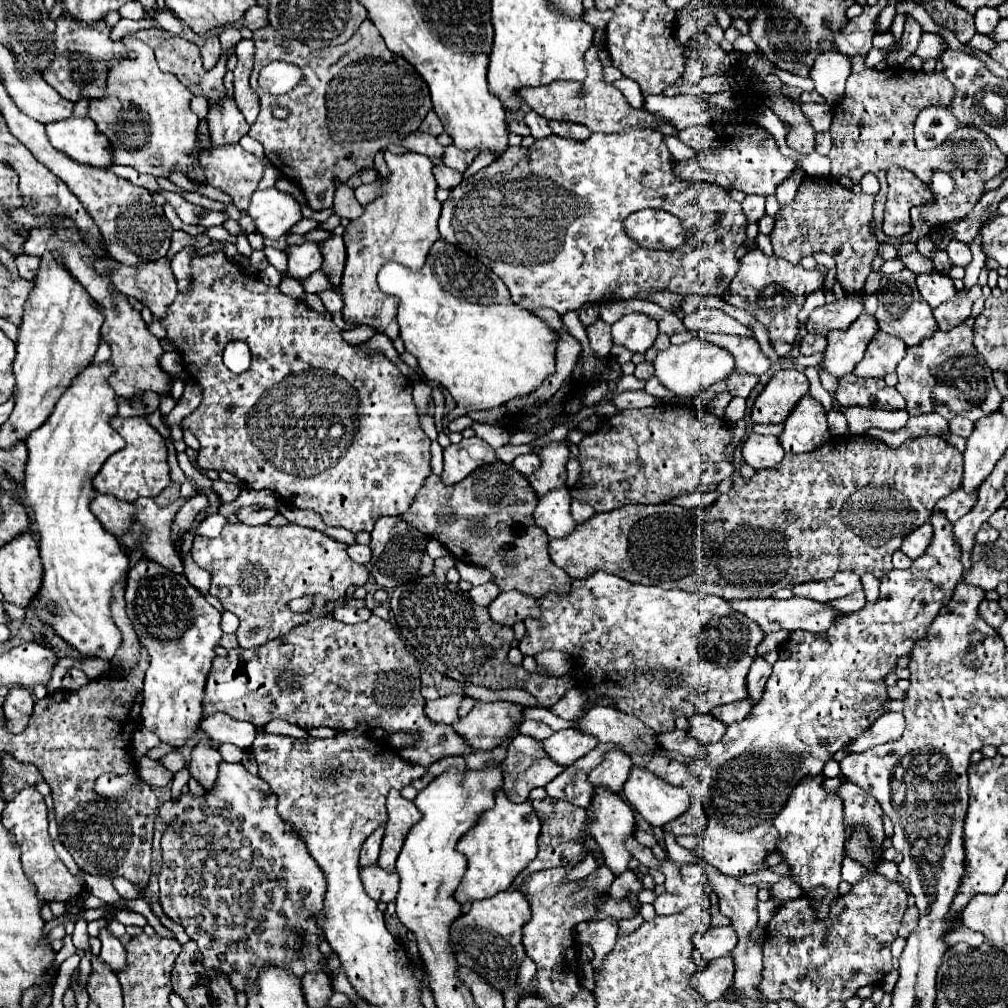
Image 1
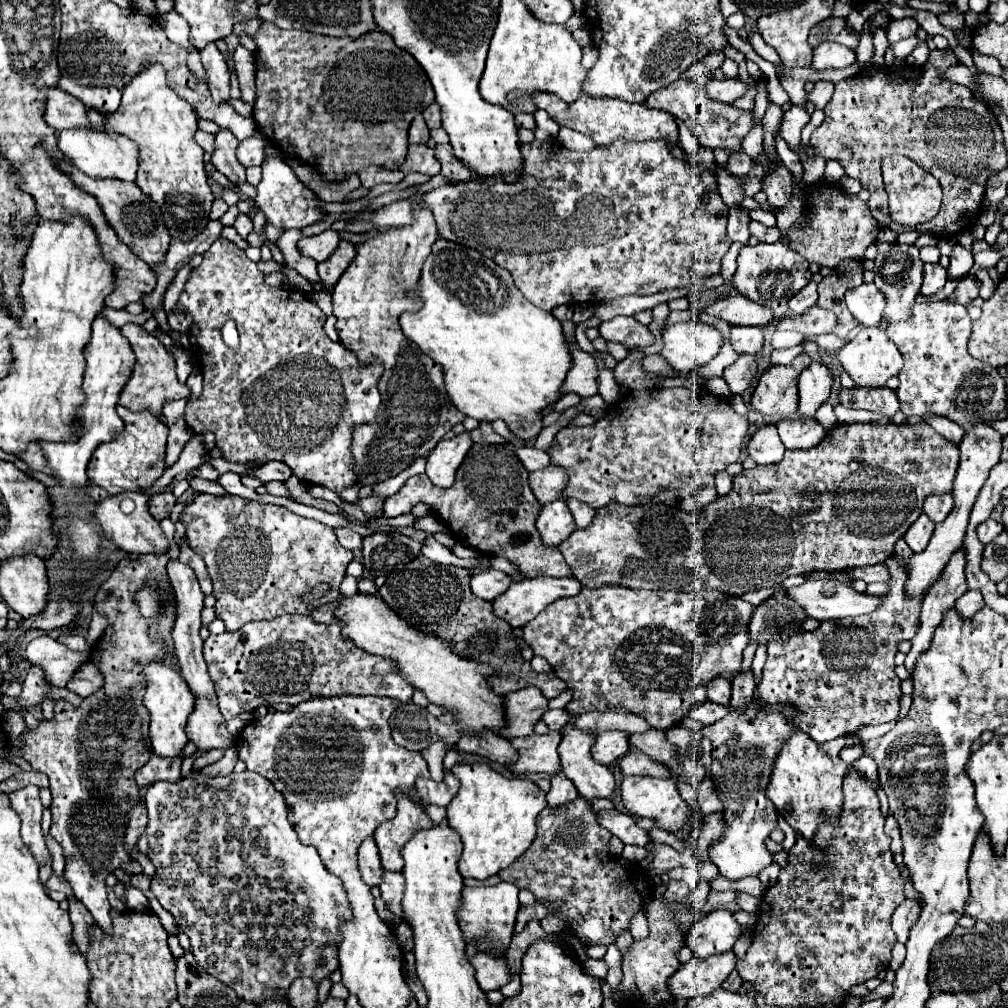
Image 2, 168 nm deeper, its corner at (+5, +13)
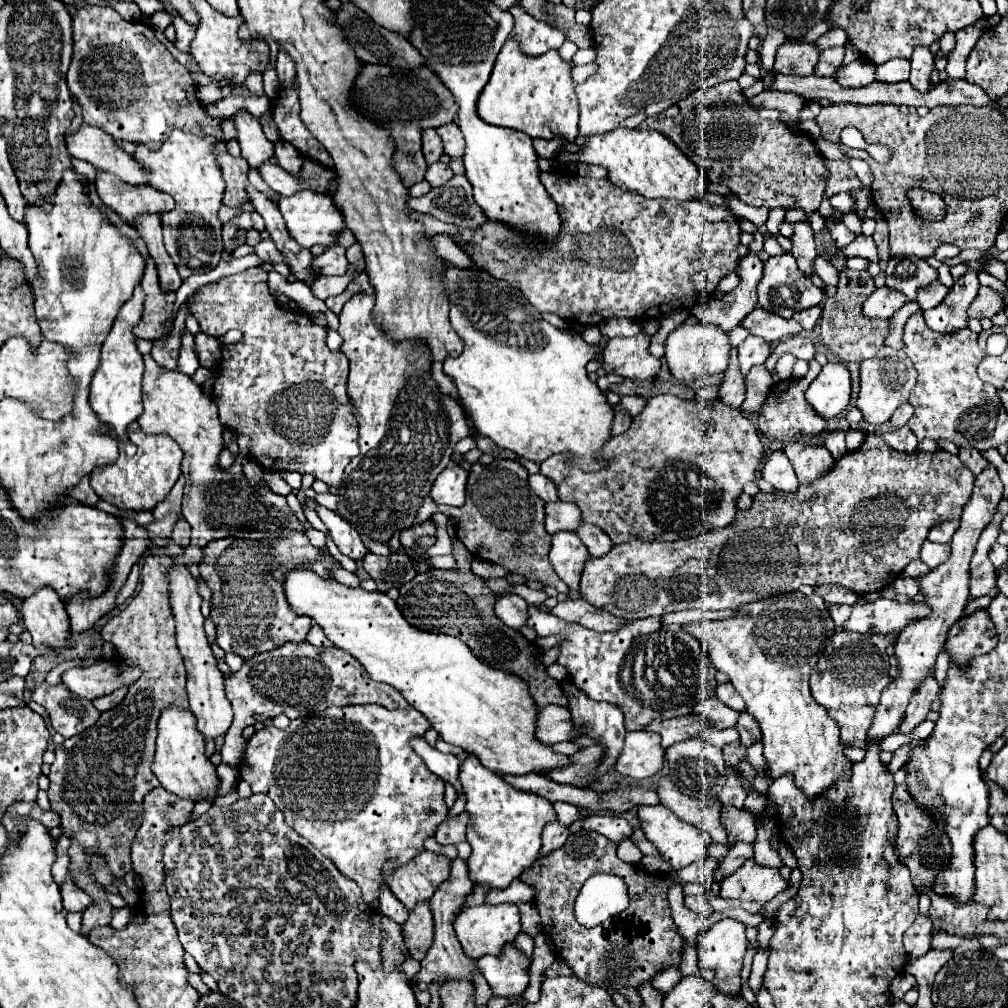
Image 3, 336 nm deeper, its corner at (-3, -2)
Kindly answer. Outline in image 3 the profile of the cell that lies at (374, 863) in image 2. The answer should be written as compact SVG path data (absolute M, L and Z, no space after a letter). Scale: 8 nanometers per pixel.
M382 885L382 889L380 889L380 913L382 915L386 915L388 919L392 919L392 921L396 921L398 925L404 925L406 923L406 919L408 919L408 909L392 895L392 891L386 887L386 885Z

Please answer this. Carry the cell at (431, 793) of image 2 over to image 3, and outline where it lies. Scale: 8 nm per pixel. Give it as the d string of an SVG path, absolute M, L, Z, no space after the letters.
M460 813L452 819L446 819L438 831L436 831L436 841L442 843L442 845L454 845L454 843L460 843L466 839L466 825L468 825L468 815L466 813Z

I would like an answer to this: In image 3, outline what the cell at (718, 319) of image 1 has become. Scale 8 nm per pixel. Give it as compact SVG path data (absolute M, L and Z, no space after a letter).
M756 307L752 313L748 313L746 319L742 321L742 325L752 335L758 335L758 337L766 339L768 343L784 339L784 337L798 335L802 331L802 327L794 319L784 319L780 315L764 311L762 307Z

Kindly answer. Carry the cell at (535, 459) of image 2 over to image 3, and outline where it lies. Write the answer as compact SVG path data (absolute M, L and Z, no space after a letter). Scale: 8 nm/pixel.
M538 473L538 475L530 475L530 487L532 487L534 493L536 493L540 499L544 499L546 503L558 499L556 485L554 485L548 477L544 477L544 475L540 475L540 473Z

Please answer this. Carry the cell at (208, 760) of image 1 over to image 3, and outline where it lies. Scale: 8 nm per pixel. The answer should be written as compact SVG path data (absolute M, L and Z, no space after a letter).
M172 567L170 575L170 603L172 603L172 611L176 617L176 639L178 639L178 649L184 657L184 665L186 665L186 673L188 673L188 701L190 701L190 709L198 721L198 729L204 737L220 737L224 735L230 725L232 725L232 707L226 699L224 693L224 675L220 673L220 669L216 667L216 655L210 649L210 643L206 639L204 633L204 617L200 613L200 603L202 597L196 591L196 581L192 579L190 571L184 567Z

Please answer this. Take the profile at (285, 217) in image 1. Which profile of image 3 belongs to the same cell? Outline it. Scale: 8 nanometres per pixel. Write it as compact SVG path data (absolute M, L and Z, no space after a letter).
M300 191L292 197L282 197L278 201L280 213L284 215L284 221L288 225L290 235L302 245L302 247L314 247L314 245L324 245L330 247L336 243L338 235L344 231L344 221L340 211L332 205L330 195L316 195L312 191Z

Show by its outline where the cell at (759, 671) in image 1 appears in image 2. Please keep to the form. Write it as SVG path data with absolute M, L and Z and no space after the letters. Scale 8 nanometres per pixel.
M742 670L740 674L734 676L732 680L732 700L730 706L732 708L742 708L748 702L752 702L752 694L754 694L754 672L752 670Z

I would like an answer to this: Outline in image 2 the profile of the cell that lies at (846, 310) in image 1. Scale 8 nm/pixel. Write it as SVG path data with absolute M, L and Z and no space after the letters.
M812 306L806 314L778 320L776 330L796 330L796 332L802 332L804 338L810 338L814 334L830 334L836 328L836 324L838 322L834 312L828 312L820 306Z

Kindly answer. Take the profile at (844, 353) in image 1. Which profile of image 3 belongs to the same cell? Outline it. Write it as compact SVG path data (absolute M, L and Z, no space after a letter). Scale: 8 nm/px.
M878 287L864 303L864 315L870 319L888 319L892 317L902 305L906 303L906 297L890 287Z

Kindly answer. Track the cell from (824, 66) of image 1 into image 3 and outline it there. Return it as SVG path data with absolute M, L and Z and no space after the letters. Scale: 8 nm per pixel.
M868 59L852 61L850 65L838 69L838 73L836 73L836 81L842 87L850 87L850 89L870 85L872 77L874 77L874 65L868 63Z

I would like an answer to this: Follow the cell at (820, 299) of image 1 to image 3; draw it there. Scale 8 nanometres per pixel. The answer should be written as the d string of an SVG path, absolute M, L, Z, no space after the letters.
M816 305L816 307L810 307L808 311L796 313L794 319L804 327L804 331L812 331L814 325L816 325L816 321L818 321L818 317L820 317L820 311L822 311L820 305Z

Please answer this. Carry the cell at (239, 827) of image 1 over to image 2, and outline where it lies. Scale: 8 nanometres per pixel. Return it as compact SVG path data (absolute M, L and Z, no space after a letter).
M244 770L240 774L232 772L228 776L216 776L216 778L210 778L204 772L196 772L192 776L180 778L178 782L152 784L152 788L148 788L148 792L144 796L144 802L146 802L148 818L150 818L148 828L146 828L148 842L150 842L148 858L152 860L152 864L156 868L150 890L154 892L154 896L162 904L162 908L166 908L176 918L176 922L182 926L184 934L190 938L194 958L214 978L228 984L240 998L256 1004L256 1000L260 1000L260 996L268 996L268 988L280 988L280 992L286 992L296 976L312 976L316 982L320 982L322 978L330 976L338 968L338 952L336 952L336 944L340 942L338 926L340 926L340 920L344 916L348 916L348 898L344 896L344 888L342 888L340 880L332 872L328 872L326 866L322 864L322 858L316 852L316 848L306 846L298 840L294 826L288 822L288 806L284 802L284 796L270 784L268 778L264 778L256 772L248 772L248 770Z

